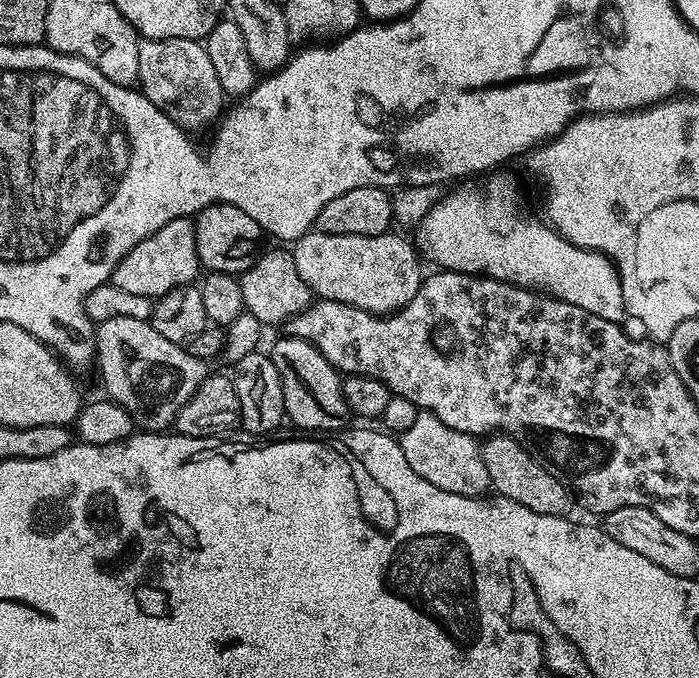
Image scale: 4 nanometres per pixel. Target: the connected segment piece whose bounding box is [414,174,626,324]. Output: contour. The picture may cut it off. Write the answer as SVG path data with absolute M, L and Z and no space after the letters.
M500 174L487 177L489 180L485 188L460 188L449 196L448 193L441 195L414 232L417 240L415 243L423 259L433 260L435 267L440 270L488 276L491 280L504 280L518 288L553 296L556 300L570 302L582 310L590 310L590 314L598 314L598 318L620 324L625 319L626 309L615 264L603 252L594 252L571 244L543 219L540 221L532 216L524 217L520 213L520 192L516 189L515 182L508 176L496 175Z

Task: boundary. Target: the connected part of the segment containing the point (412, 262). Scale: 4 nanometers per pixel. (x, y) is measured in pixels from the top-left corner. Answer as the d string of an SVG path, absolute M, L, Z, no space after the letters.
M313 230L295 241L290 251L302 282L319 299L349 304L375 316L387 316L408 305L422 283L422 260L417 249L402 237L392 235L326 234Z

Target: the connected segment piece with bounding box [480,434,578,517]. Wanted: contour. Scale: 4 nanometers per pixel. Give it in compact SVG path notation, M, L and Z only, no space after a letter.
M489 435L483 441L480 453L486 462L495 495L518 502L518 506L526 506L526 510L534 510L534 514L566 517L573 515L572 507L577 507L578 501L571 490L557 476L551 476L531 451L518 443L513 436Z

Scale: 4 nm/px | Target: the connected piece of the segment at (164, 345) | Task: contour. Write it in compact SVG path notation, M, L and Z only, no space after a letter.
M106 318L106 322L95 325L96 359L95 367L100 367L100 376L104 379L107 399L122 408L132 419L137 429L146 432L167 433L176 423L178 410L190 402L190 398L198 390L198 386L206 375L205 361L188 352L187 347L170 342L170 338L162 338L158 330L154 330L151 322L138 318Z

